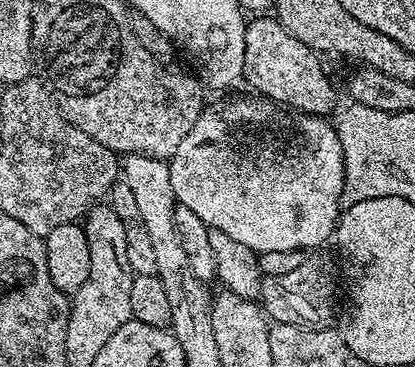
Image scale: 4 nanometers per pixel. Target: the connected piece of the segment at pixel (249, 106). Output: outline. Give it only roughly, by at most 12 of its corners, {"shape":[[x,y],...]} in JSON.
{"shape":[[204,109],[175,201],[258,255],[334,235],[345,160],[324,117]]}

